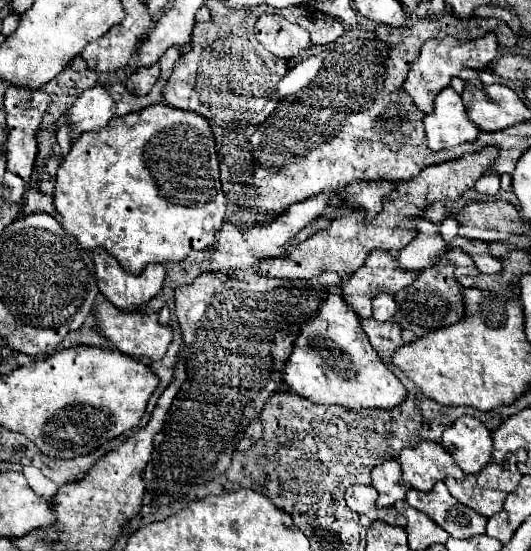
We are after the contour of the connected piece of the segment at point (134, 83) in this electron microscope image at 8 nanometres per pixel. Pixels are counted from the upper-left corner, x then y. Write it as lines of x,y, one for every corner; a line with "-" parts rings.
153,65
151,69
141,69
127,79
127,87
133,87
135,95
147,95
155,81
159,79
159,73
161,73
159,65

